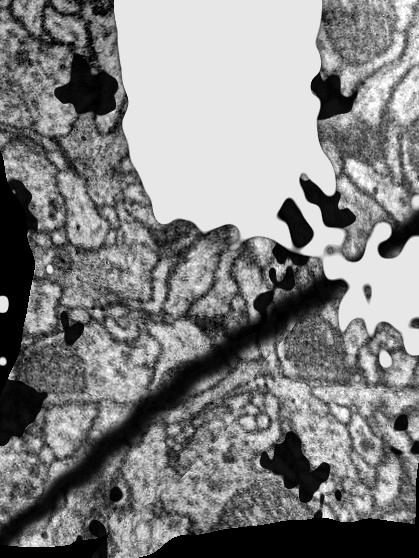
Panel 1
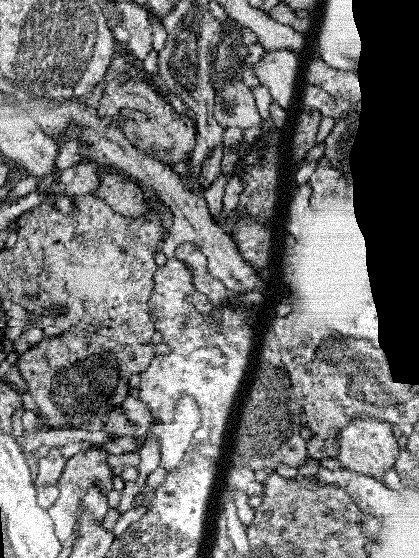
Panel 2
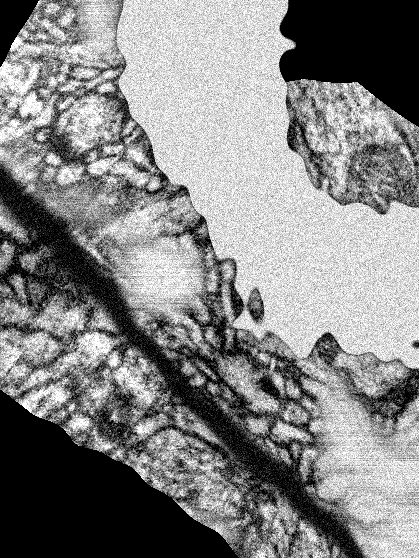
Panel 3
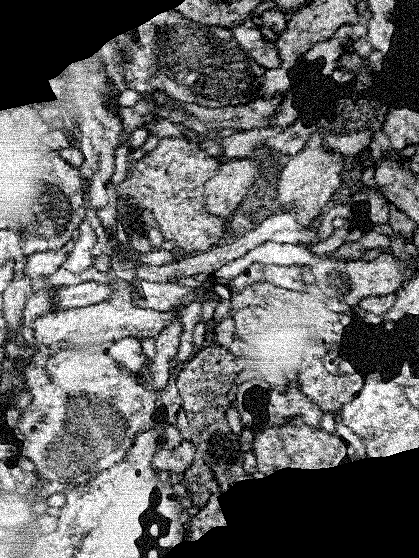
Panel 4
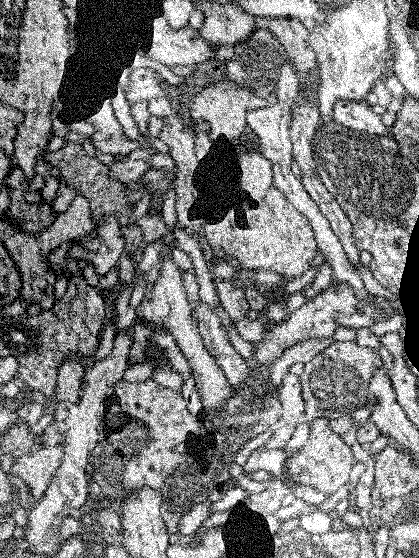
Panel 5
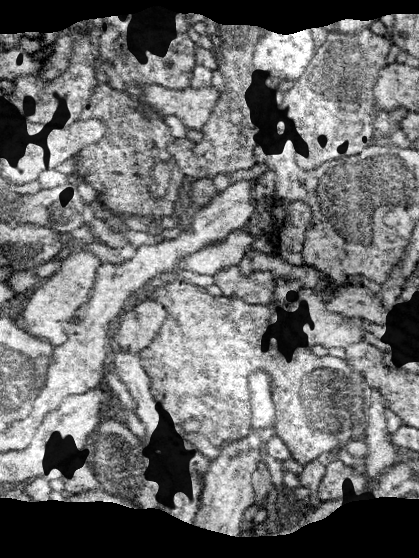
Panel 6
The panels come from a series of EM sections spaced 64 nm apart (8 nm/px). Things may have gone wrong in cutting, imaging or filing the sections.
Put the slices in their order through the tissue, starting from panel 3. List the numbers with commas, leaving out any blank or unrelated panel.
3, 5, 4, 1, 6, 2

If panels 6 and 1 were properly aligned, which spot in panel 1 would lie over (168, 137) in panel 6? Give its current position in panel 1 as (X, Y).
(107, 201)

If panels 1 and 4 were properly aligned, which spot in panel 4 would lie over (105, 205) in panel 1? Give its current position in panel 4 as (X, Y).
(266, 381)

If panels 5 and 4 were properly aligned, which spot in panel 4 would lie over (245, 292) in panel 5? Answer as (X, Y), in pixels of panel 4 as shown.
(143, 231)

